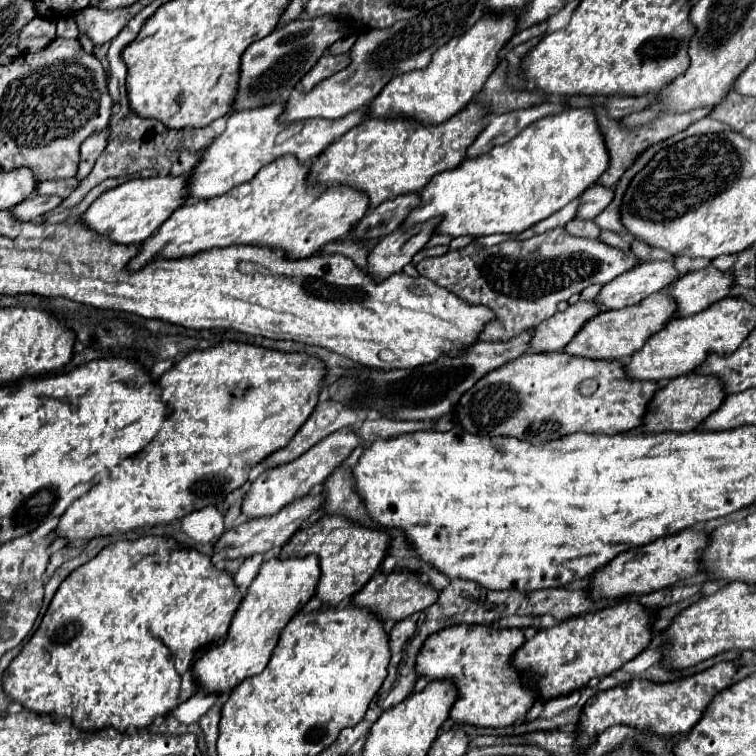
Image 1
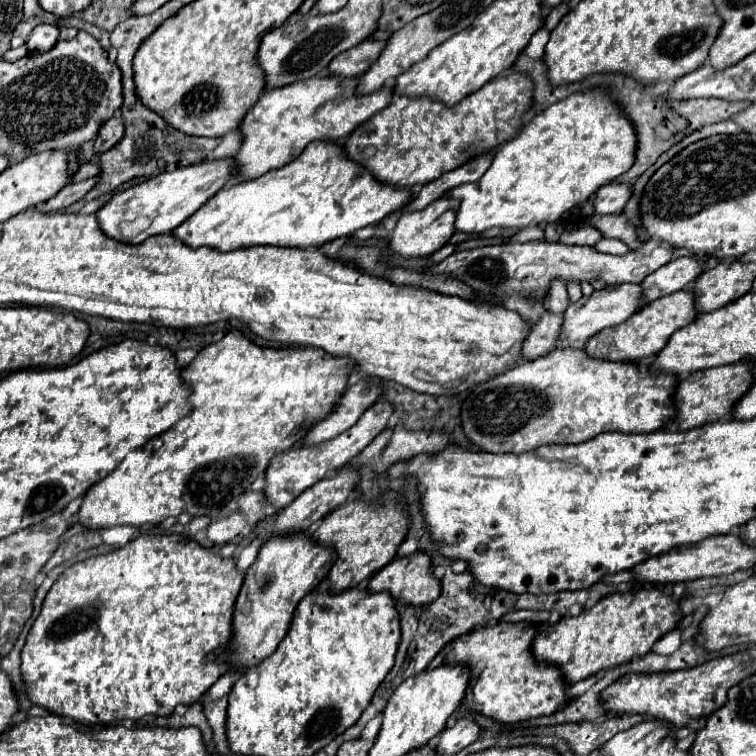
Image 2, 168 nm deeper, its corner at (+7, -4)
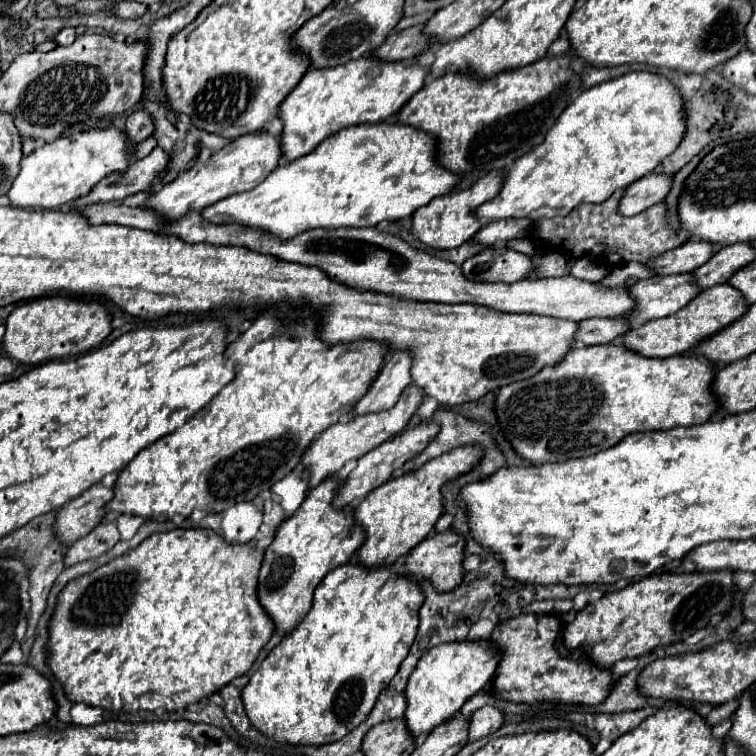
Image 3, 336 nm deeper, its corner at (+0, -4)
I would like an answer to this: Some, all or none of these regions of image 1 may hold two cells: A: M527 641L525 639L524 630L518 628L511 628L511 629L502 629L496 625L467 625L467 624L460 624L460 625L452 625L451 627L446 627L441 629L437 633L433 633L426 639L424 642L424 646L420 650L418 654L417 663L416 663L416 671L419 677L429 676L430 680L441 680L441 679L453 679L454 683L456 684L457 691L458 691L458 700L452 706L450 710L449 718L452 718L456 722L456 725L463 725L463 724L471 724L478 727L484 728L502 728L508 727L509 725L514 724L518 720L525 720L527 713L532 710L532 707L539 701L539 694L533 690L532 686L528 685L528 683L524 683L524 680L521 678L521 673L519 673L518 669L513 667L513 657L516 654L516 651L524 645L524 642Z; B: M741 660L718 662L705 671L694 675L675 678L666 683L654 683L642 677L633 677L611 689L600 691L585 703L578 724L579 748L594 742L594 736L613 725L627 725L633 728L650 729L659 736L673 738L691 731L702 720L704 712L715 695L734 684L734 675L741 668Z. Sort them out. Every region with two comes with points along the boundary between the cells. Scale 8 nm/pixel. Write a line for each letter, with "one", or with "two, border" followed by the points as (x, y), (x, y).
A: one
B: one

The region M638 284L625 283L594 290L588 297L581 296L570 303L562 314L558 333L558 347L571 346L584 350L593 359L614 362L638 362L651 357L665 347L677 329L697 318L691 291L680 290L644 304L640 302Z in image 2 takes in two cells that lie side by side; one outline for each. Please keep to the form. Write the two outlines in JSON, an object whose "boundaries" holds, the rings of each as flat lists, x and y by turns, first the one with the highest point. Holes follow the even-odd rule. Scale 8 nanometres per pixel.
{"boundaries":[[[625,283,622,285,607,286,604,289,594,290,588,297,581,296,577,301,570,303,562,314,562,323,558,333,558,347,571,346,584,350,585,343,595,333,614,327,627,320,631,315,641,310,644,303,640,302,641,288,638,284]],[[680,290,647,302,640,311,614,327,605,327,585,343,584,353,593,359,614,362,638,362,643,357,651,357,665,347,677,329,685,327,697,318,691,291]]]}

